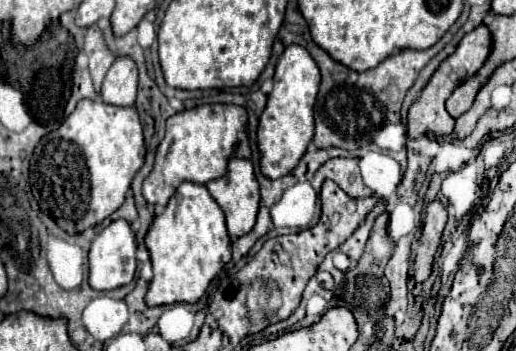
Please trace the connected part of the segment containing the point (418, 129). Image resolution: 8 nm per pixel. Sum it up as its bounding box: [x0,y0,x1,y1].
[408,24,492,138]

